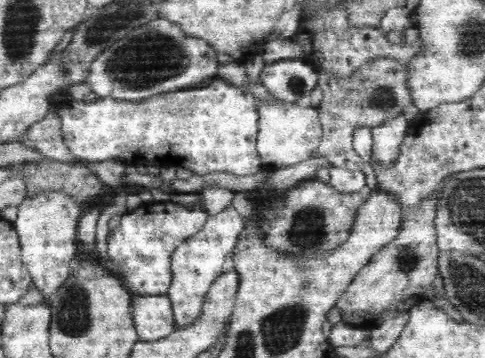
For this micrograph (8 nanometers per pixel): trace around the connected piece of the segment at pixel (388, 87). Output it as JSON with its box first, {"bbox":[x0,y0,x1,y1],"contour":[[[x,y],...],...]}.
{"bbox":[316,56,416,190],"contour":[[[386,56],[379,57],[359,66],[348,78],[338,77],[328,71],[319,71],[318,85],[322,89],[322,98],[317,111],[323,134],[316,156],[330,160],[332,166],[338,168],[361,170],[365,173],[367,185],[375,190],[377,176],[371,164],[364,163],[364,160],[354,151],[352,132],[361,126],[374,128],[385,120],[402,115],[405,108],[416,107],[407,85],[406,63]]]}

